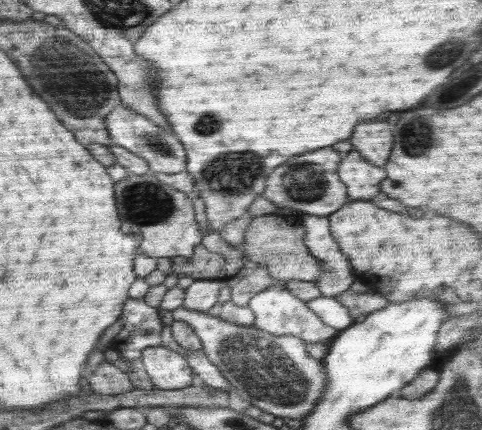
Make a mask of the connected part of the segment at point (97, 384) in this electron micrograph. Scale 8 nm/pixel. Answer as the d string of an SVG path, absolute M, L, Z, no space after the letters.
M104 361L95 370L86 376L91 390L97 394L117 395L133 390L126 372L108 361Z

